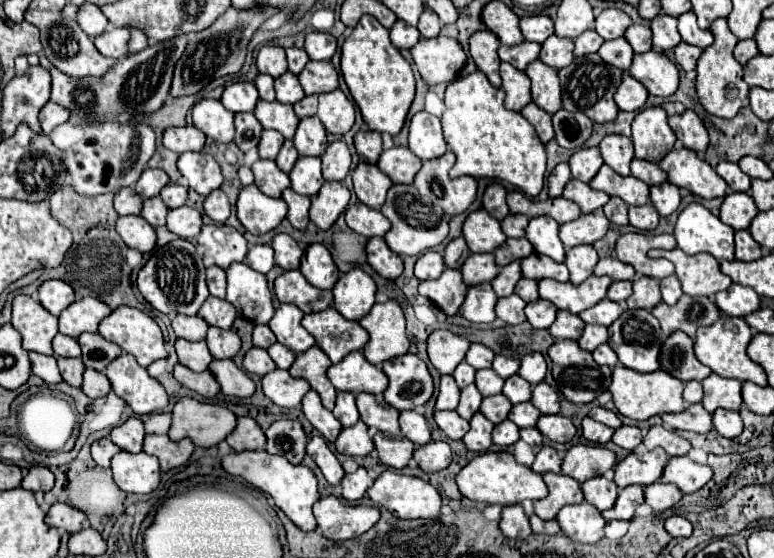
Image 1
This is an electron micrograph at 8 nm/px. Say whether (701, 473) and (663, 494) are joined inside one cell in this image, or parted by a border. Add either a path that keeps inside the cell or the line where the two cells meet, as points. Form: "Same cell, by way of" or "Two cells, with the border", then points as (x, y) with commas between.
Two cells, with the border (660, 480), (662, 483), (674, 484), (683, 494)

